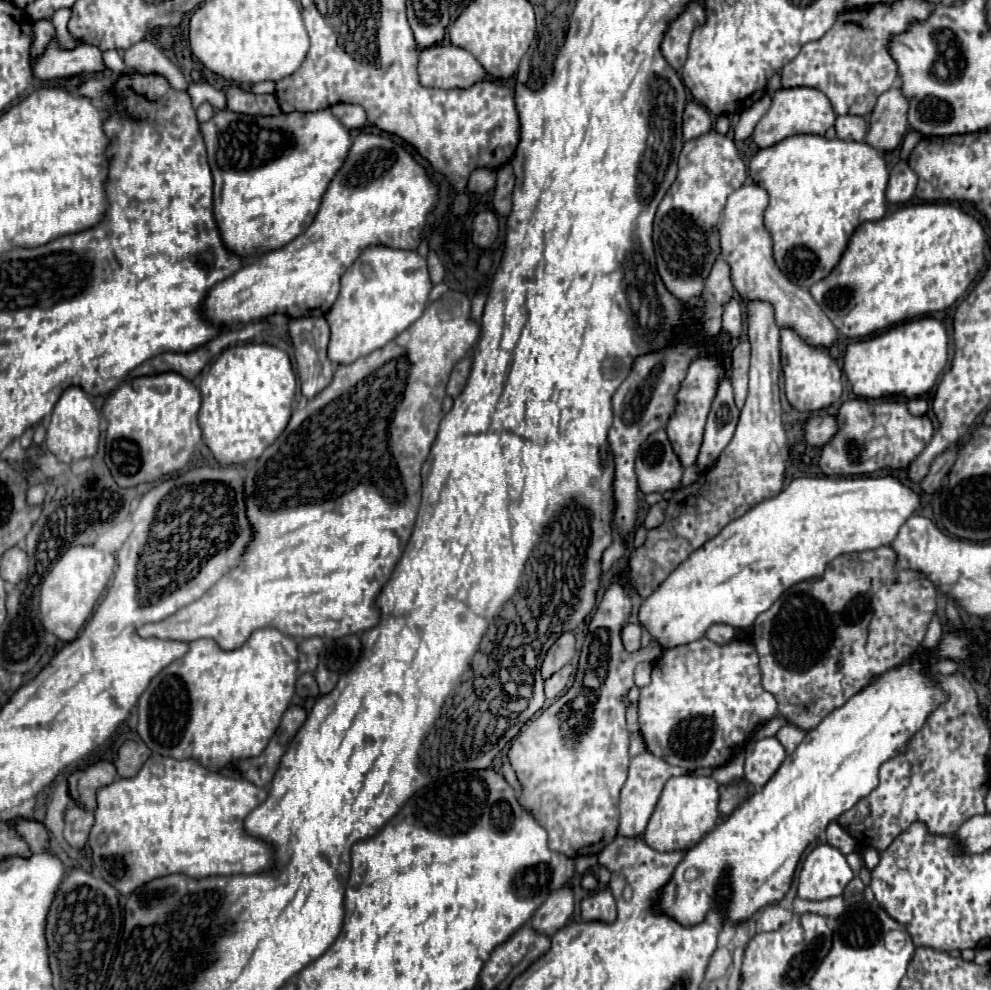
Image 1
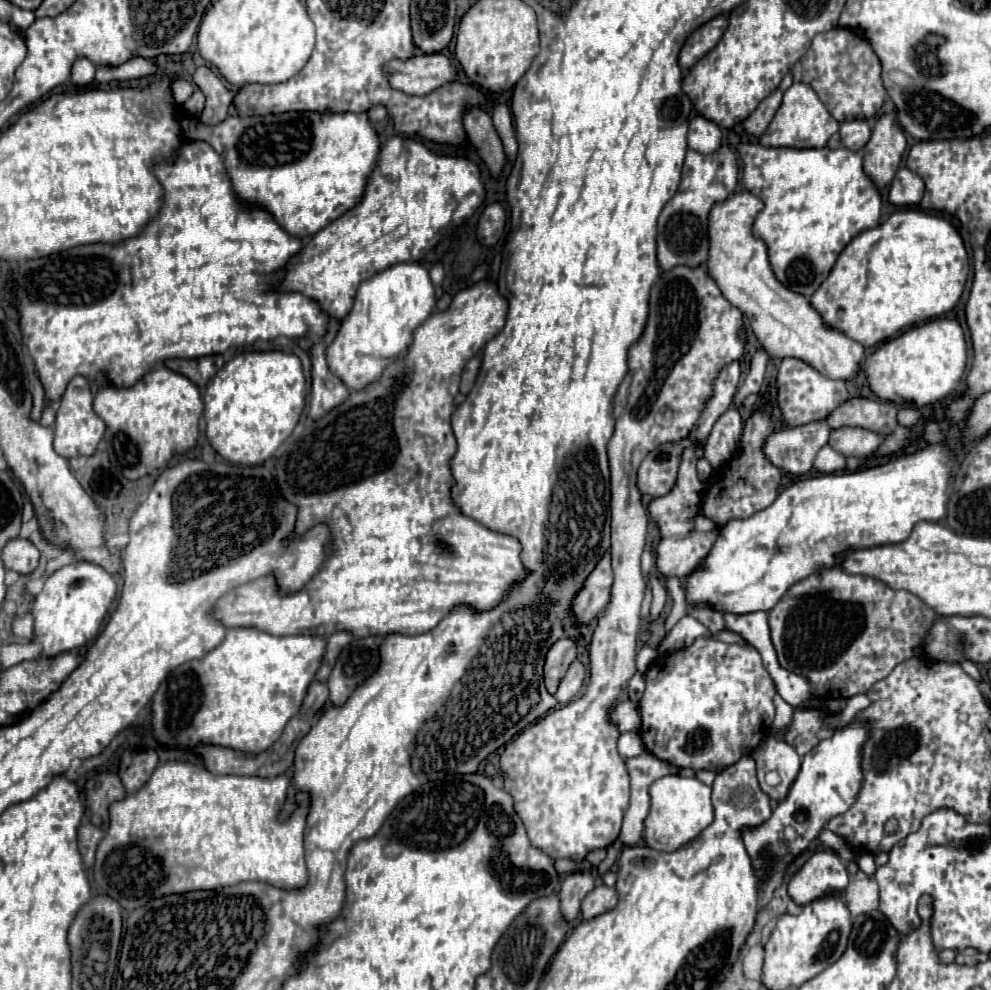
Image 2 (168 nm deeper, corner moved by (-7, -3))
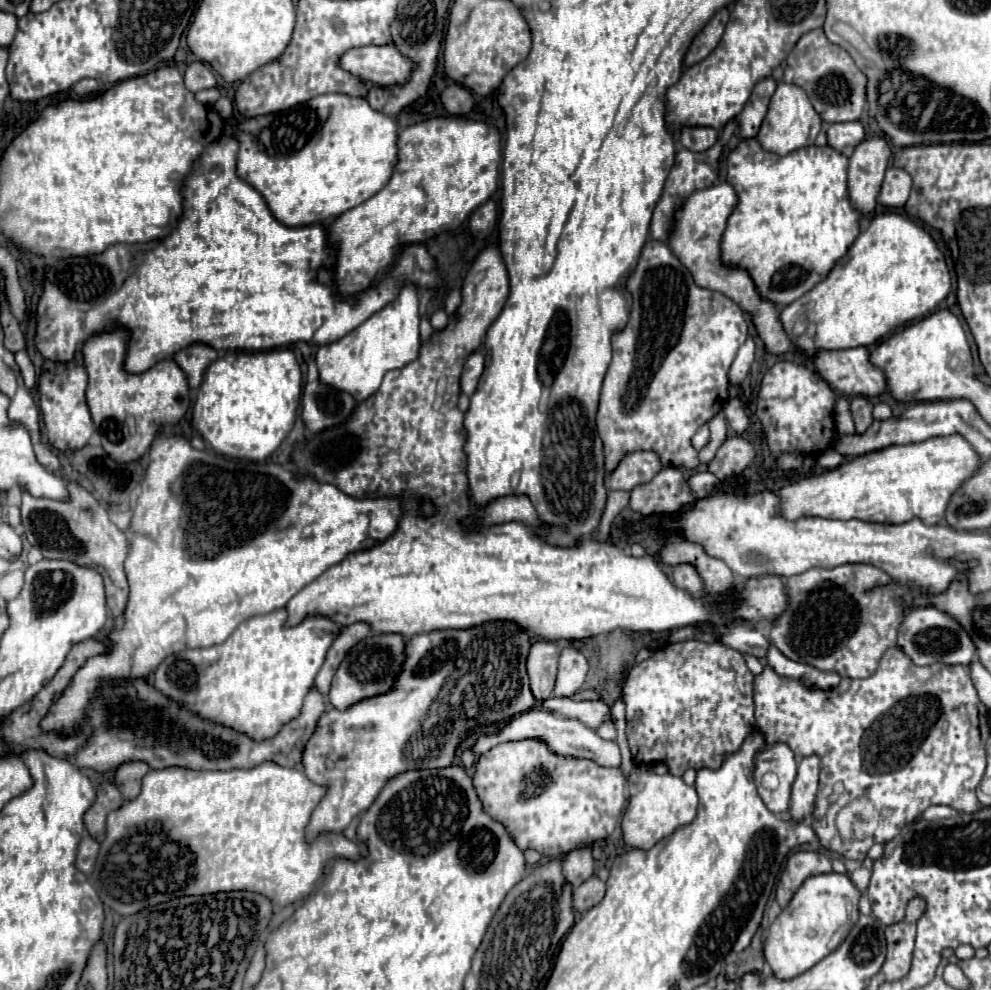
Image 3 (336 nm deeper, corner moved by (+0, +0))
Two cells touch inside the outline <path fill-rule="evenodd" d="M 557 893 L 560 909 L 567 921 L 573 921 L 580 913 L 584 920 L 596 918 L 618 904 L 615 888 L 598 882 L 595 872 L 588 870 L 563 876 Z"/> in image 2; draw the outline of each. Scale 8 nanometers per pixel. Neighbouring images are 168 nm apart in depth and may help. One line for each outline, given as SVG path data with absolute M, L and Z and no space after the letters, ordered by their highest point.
M579 870L561 878L557 893L560 899L560 909L567 921L573 921L579 914L583 899L591 892L598 882L595 872Z
M599 881L595 885L595 888L585 895L580 913L584 920L589 920L616 908L617 904L618 895L615 888L610 888Z

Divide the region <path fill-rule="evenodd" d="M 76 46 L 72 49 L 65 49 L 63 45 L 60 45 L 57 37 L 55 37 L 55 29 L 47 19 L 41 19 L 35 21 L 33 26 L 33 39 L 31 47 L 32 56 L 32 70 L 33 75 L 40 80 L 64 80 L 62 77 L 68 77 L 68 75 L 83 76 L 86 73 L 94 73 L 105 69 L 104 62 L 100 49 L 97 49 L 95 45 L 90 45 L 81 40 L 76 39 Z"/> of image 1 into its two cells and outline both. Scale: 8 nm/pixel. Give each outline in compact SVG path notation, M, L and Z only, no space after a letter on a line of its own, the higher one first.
M47 19L35 21L33 26L33 39L31 56L40 55L47 47L52 36L55 36L55 29Z
M52 36L44 51L32 57L33 75L40 80L64 80L68 75L83 76L105 69L100 49L76 39L76 46L65 49Z

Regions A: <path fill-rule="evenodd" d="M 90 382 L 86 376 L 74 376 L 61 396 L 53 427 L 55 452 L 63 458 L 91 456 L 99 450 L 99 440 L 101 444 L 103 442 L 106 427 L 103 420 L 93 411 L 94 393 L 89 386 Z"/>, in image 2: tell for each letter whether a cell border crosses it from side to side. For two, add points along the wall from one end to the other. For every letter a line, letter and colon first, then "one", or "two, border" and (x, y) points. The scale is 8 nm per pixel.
A: one

